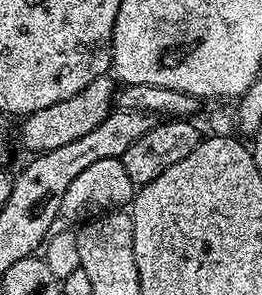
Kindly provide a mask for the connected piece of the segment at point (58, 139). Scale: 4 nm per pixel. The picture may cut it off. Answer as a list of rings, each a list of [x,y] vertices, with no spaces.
[[[104,75],[93,79],[89,87],[77,91],[77,95],[72,95],[70,99],[61,99],[61,103],[53,103],[53,107],[45,107],[41,111],[26,114],[22,118],[23,126],[17,129],[18,144],[20,141],[31,155],[48,153],[57,147],[65,147],[65,143],[73,143],[76,139],[81,139],[81,135],[89,135],[93,127],[105,123],[107,116],[113,112],[116,101],[117,85],[110,76]]]

